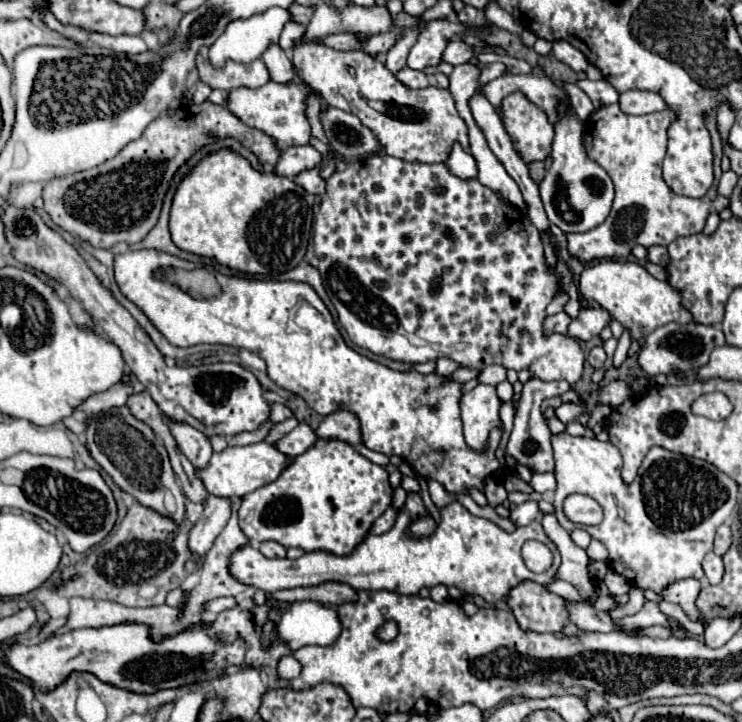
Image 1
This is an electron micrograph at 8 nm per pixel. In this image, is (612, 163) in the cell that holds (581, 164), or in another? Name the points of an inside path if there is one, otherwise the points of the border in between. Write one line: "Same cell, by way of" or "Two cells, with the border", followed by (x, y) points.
Two cells, with the border (566, 233), (588, 232), (588, 230), (599, 226), (610, 214), (615, 198), (615, 188), (606, 170), (588, 158), (583, 143), (585, 122)

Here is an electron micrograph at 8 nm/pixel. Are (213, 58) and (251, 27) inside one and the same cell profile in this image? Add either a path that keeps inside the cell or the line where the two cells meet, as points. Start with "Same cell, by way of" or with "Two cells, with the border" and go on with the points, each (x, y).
Same cell, by way of (230, 42)

